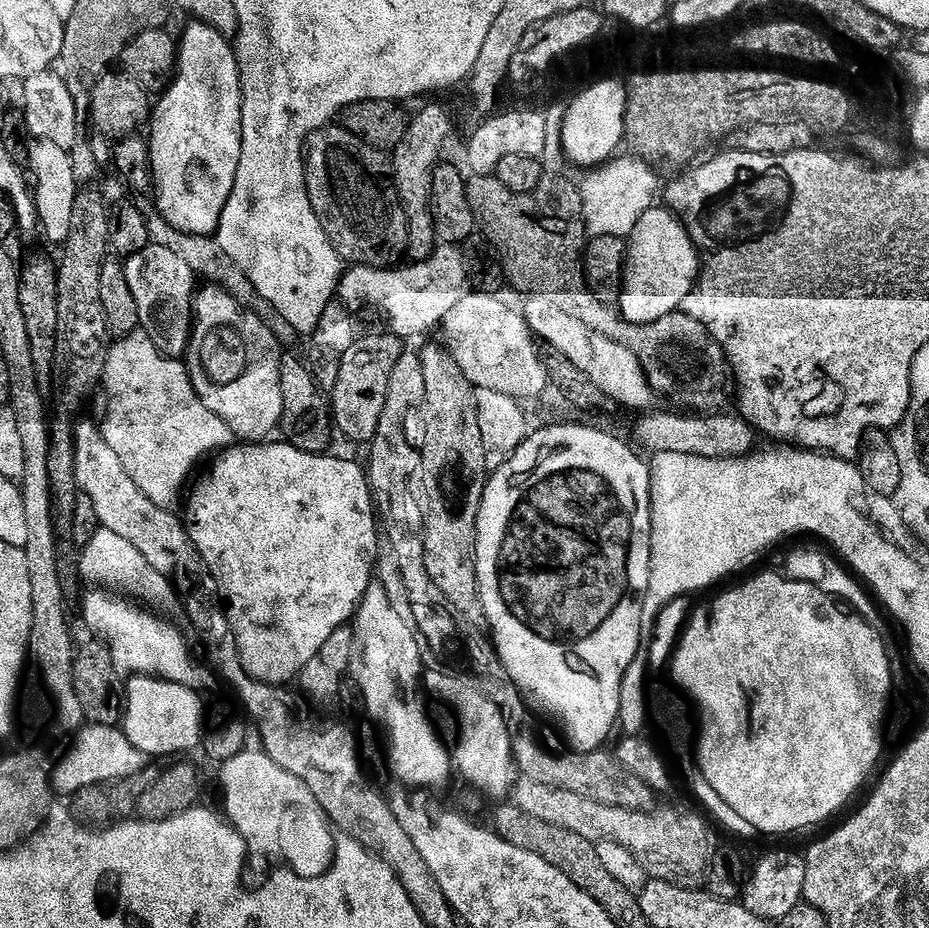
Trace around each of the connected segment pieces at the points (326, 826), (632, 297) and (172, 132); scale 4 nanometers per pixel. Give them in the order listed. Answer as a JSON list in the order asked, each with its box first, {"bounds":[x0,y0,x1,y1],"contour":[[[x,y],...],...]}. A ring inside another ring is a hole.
[{"bounds":[219,750,334,878],"contour":[[[245,750],[219,770],[227,819],[239,835],[250,837],[266,855],[284,859],[290,871],[302,878],[318,878],[328,872],[334,859],[334,828],[306,782],[282,770],[263,750]],[[252,812],[260,819],[253,832]]]},{"bounds":[618,206,701,324],"contour":[[[664,206],[648,208],[626,240],[624,279],[618,297],[620,315],[631,324],[649,324],[683,309],[684,299],[695,288],[701,267],[688,231],[675,215]]]},{"bounds":[150,22,242,237],"contour":[[[199,22],[189,23],[184,37],[178,40],[176,75],[150,112],[150,151],[152,153],[152,183],[155,211],[174,230],[194,236],[215,237],[220,229],[222,210],[234,190],[238,162],[242,158],[242,96],[240,71],[233,45],[227,37]]]}]

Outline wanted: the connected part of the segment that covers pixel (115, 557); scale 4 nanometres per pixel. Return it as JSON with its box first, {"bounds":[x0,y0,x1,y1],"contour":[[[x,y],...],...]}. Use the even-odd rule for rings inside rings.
{"bounds":[77,527,186,628],"contour":[[[100,527],[98,533],[90,542],[81,549],[80,564],[77,563],[79,579],[90,584],[89,587],[100,590],[111,590],[118,588],[132,594],[146,589],[146,600],[153,604],[156,611],[165,621],[172,623],[175,627],[182,628],[186,622],[185,605],[172,586],[168,577],[158,573],[150,562],[126,538]]]}

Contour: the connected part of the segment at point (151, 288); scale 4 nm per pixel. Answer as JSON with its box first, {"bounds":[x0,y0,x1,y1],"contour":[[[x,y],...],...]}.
{"bounds":[123,242,198,358],"contour":[[[149,242],[138,254],[127,257],[123,261],[126,283],[130,285],[130,294],[134,294],[134,306],[138,306],[140,328],[151,338],[161,356],[180,358],[188,351],[188,342],[192,339],[194,327],[194,297],[198,291],[197,277],[192,275],[190,266],[178,258],[166,246],[158,246]]]}

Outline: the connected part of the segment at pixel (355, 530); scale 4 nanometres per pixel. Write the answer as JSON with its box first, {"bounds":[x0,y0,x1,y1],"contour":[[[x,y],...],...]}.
{"bounds":[182,442,378,686],"contour":[[[248,442],[244,448],[229,446],[219,453],[212,464],[212,469],[201,478],[188,500],[188,509],[182,512],[184,527],[189,533],[204,532],[204,544],[212,555],[216,587],[223,594],[223,603],[228,613],[228,625],[232,627],[232,636],[236,639],[236,651],[240,653],[240,665],[252,679],[262,684],[288,686],[299,677],[300,671],[322,650],[322,645],[334,630],[345,627],[356,614],[360,599],[366,594],[369,584],[374,580],[374,569],[378,559],[378,512],[374,507],[374,493],[363,467],[359,468],[352,460],[339,460],[333,454],[310,454],[298,450],[290,443]]]}

